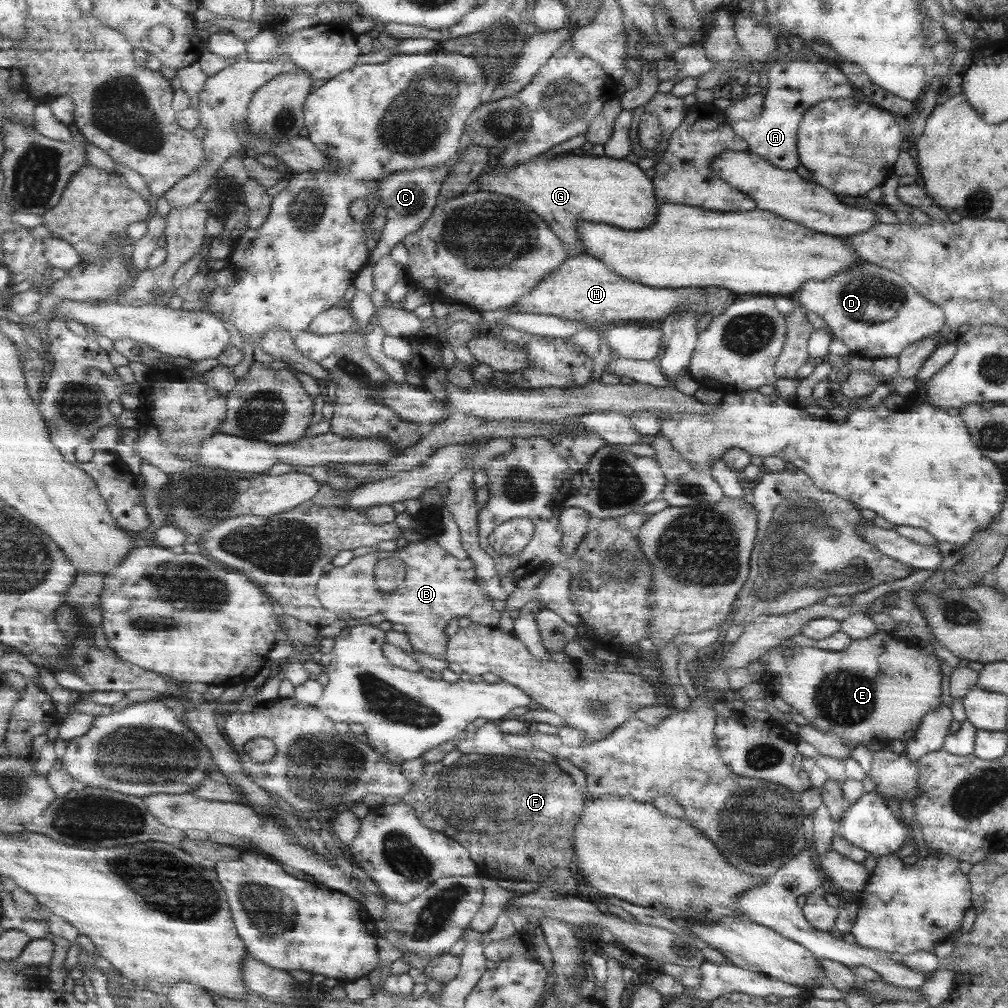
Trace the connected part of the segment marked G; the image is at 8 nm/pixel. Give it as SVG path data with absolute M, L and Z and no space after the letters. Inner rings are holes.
M573 154L565 158L535 158L523 162L513 170L485 170L477 180L479 190L513 196L523 200L523 204L533 206L543 220L567 244L569 252L583 255L584 249L573 232L579 220L609 224L622 230L647 229L655 218L658 207L653 194L651 180L635 164L625 159L615 160L610 157L593 157L589 154Z

